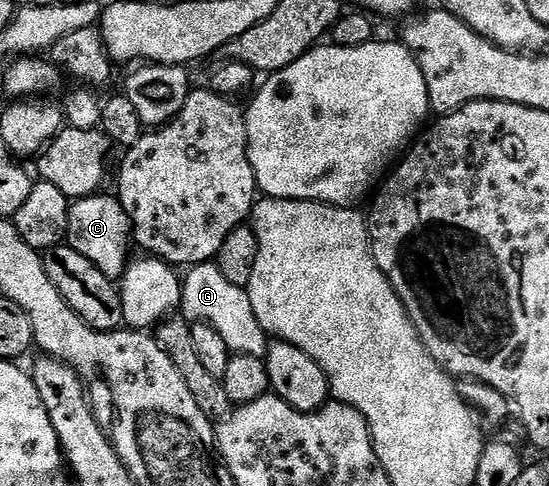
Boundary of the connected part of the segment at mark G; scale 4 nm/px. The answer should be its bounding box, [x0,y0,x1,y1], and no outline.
[180,263,269,357]

